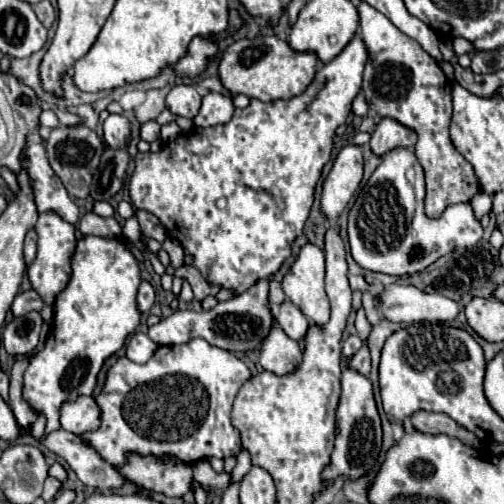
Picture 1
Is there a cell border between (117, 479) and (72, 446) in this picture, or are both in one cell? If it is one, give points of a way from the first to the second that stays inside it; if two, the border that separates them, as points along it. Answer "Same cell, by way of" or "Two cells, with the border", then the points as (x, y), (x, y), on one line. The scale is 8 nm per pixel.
Same cell, by way of (95, 460)

